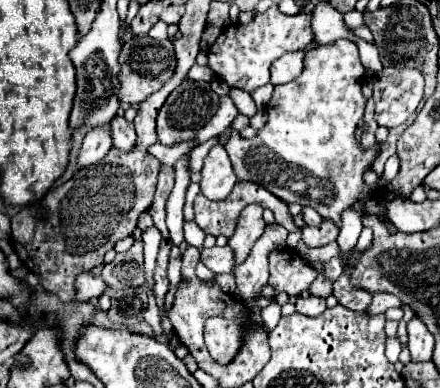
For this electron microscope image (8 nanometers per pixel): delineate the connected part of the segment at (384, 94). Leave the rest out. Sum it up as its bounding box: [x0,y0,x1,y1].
[374,68,424,128]

